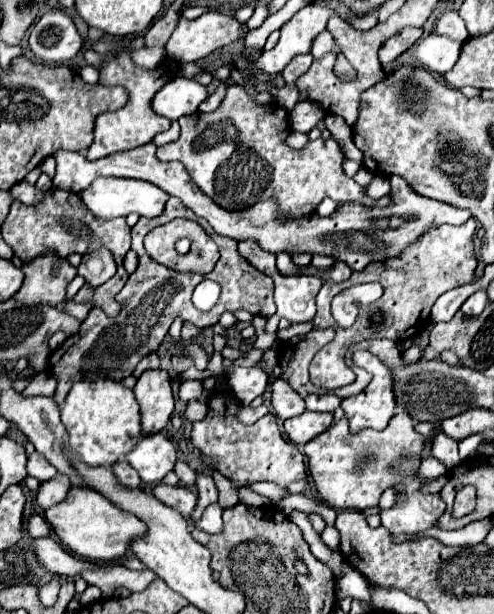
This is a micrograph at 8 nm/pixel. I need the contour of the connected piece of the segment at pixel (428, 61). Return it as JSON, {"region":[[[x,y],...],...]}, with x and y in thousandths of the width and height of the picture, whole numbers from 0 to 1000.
{"region":[[[872,54],[868,60],[852,64],[840,80],[840,93],[832,106],[852,106],[877,119],[905,119],[917,112],[933,86],[933,70],[917,67],[909,60],[893,60],[885,54]]]}

